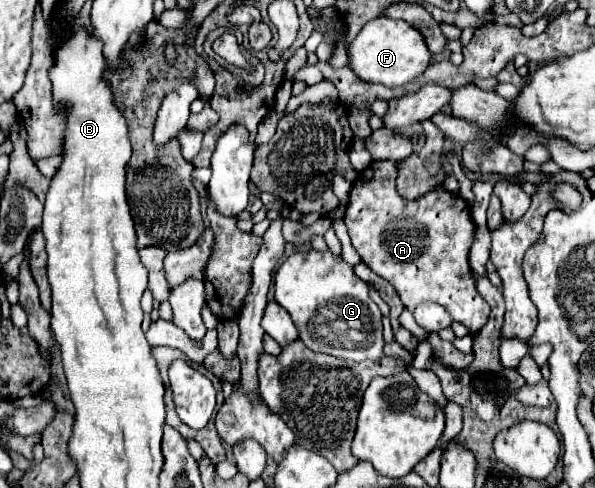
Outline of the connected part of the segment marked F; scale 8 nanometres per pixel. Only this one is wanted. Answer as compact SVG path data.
M378 17L362 27L358 37L348 49L352 71L368 83L380 83L386 87L402 87L414 81L430 65L432 53L426 45L426 39L418 29L406 21L394 21L390 17Z

